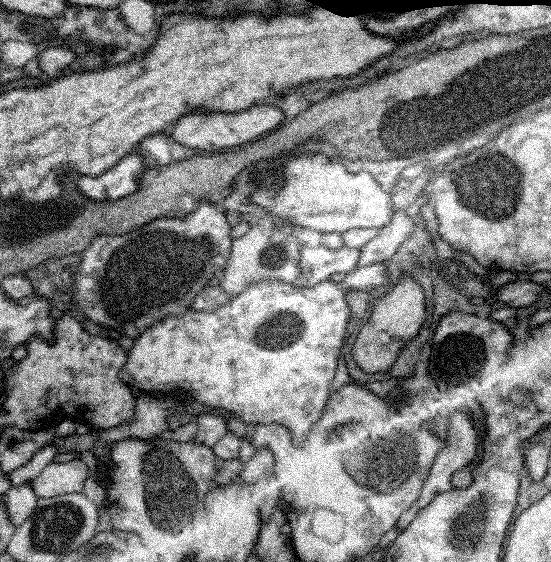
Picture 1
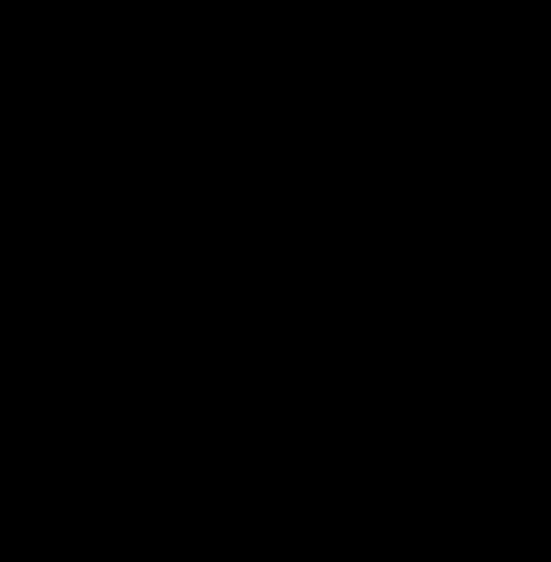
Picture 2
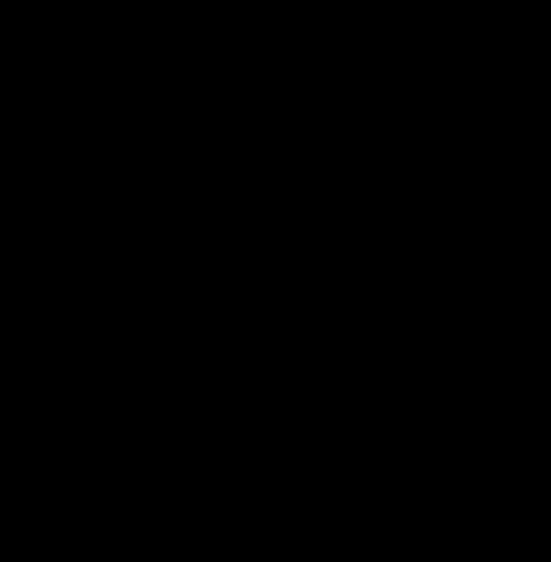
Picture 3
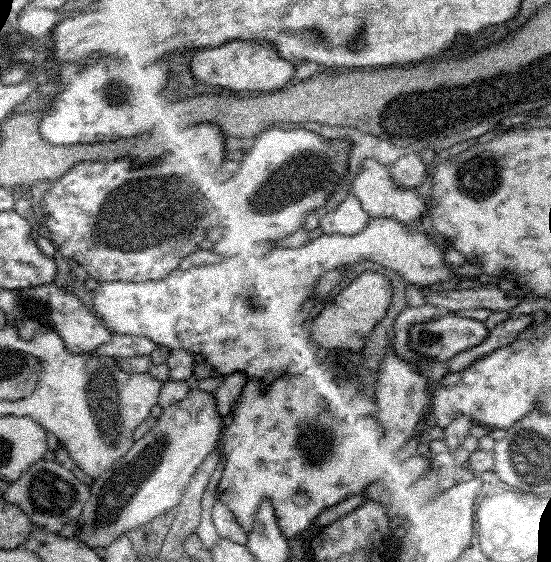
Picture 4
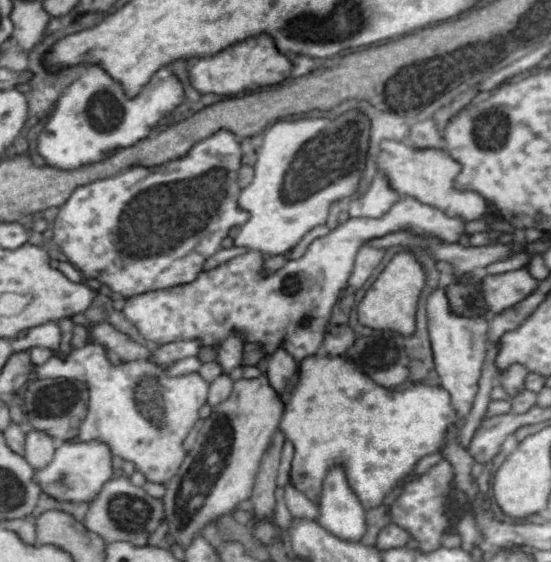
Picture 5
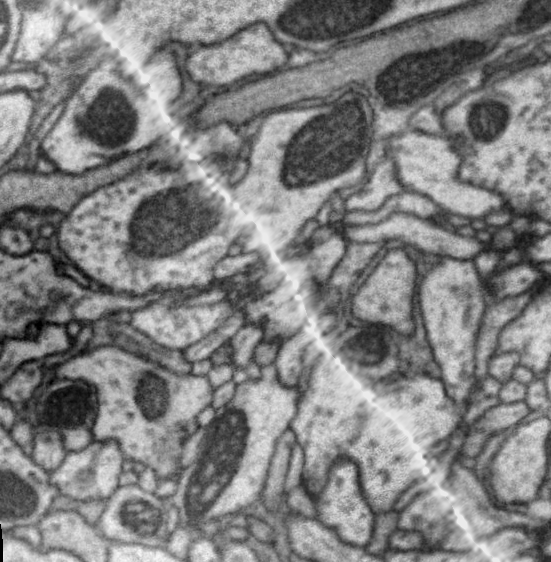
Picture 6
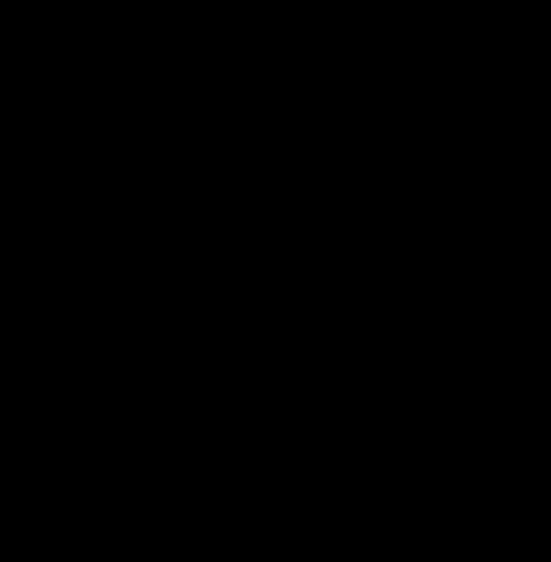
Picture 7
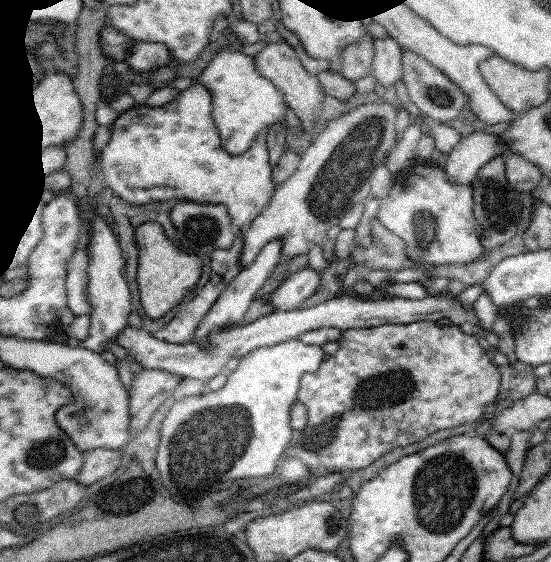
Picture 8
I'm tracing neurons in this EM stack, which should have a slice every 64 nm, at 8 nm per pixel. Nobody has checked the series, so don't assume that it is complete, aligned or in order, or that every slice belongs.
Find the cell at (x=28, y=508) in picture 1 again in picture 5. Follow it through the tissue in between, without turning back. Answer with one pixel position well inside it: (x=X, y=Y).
(x=40, y=447)

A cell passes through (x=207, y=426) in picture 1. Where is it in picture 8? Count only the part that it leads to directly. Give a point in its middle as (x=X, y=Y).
(x=304, y=282)

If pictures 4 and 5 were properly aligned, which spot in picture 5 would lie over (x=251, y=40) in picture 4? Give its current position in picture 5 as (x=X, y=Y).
(x=239, y=45)

